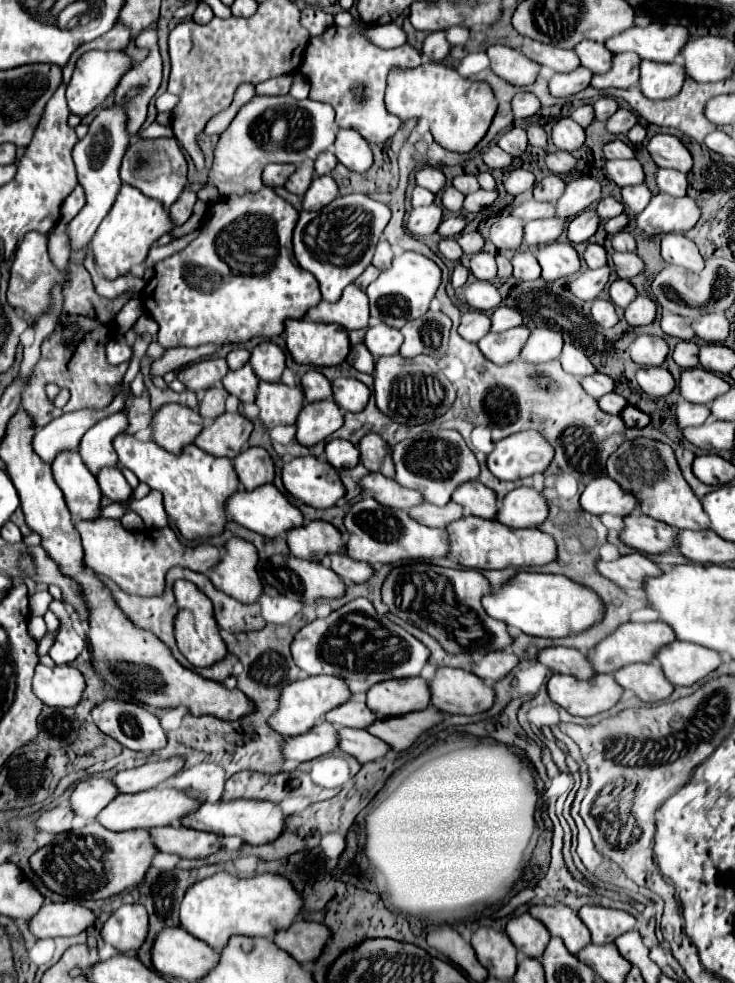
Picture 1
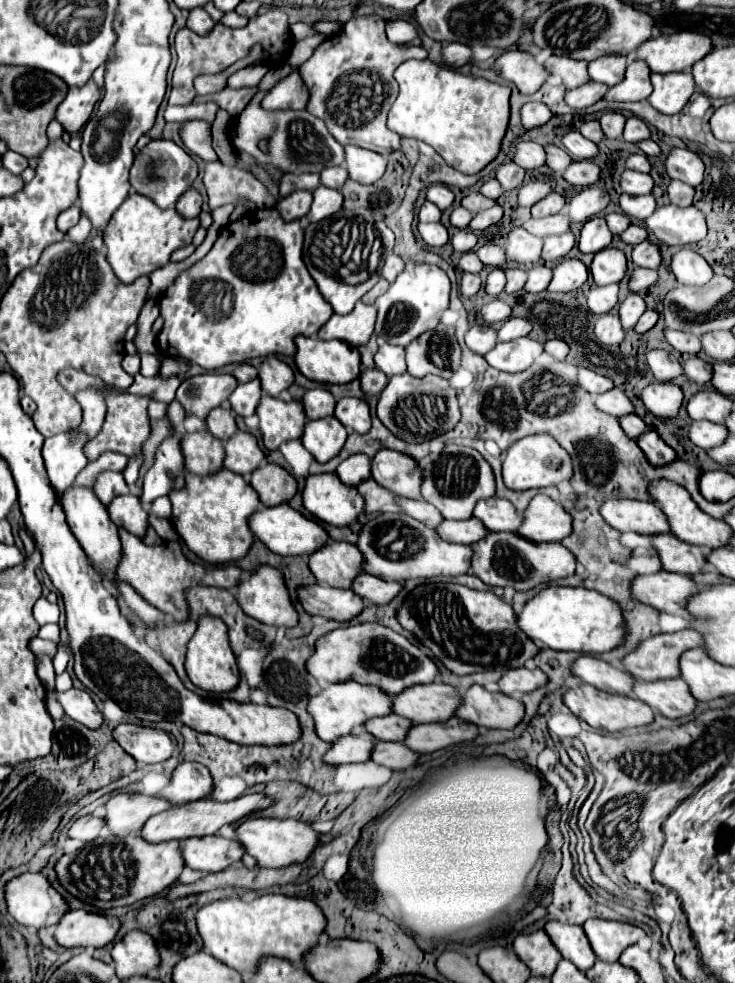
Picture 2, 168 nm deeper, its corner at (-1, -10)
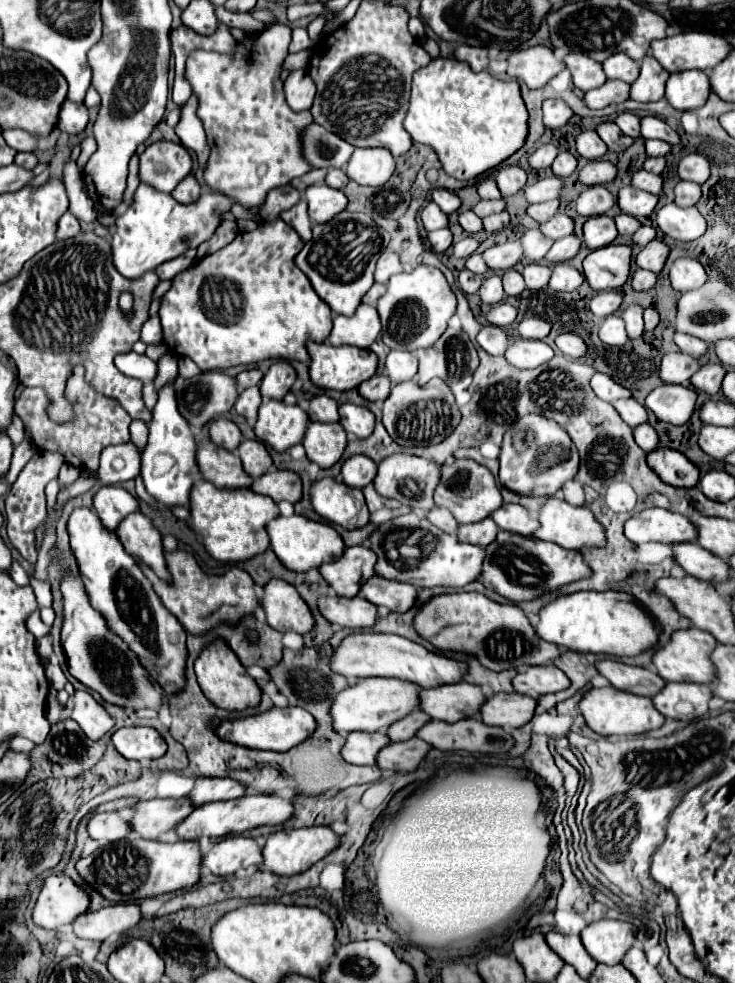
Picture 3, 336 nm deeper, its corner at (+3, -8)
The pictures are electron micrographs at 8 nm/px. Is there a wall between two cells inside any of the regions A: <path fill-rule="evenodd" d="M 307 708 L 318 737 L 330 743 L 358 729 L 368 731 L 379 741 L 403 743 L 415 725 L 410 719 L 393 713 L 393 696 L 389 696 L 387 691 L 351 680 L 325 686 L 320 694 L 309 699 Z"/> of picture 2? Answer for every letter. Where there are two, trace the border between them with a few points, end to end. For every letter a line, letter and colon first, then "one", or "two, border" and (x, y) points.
A: two, border (392, 713), (370, 718), (362, 726), (363, 728)

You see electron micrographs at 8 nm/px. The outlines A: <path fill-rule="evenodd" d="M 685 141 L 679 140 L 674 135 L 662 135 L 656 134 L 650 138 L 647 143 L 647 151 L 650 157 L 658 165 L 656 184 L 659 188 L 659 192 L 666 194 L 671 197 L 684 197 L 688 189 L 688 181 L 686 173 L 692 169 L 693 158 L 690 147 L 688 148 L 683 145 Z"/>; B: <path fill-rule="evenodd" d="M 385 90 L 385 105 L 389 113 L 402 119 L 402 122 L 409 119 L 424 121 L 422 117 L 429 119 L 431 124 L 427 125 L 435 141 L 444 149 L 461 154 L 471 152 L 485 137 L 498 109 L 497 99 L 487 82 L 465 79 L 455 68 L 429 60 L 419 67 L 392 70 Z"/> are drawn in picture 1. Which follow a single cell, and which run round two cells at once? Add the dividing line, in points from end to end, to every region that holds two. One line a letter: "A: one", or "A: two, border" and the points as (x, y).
A: two, border (658, 168), (675, 168), (685, 174)
B: one

